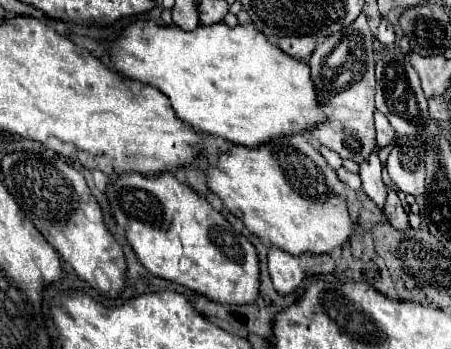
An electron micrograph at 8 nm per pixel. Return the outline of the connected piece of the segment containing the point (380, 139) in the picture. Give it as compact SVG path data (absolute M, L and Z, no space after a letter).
M376 112L374 116L376 116L376 134L378 134L376 142L378 142L378 148L384 148L384 146L388 146L394 140L396 132L392 130L392 126L390 126L388 118L384 118L384 114Z

